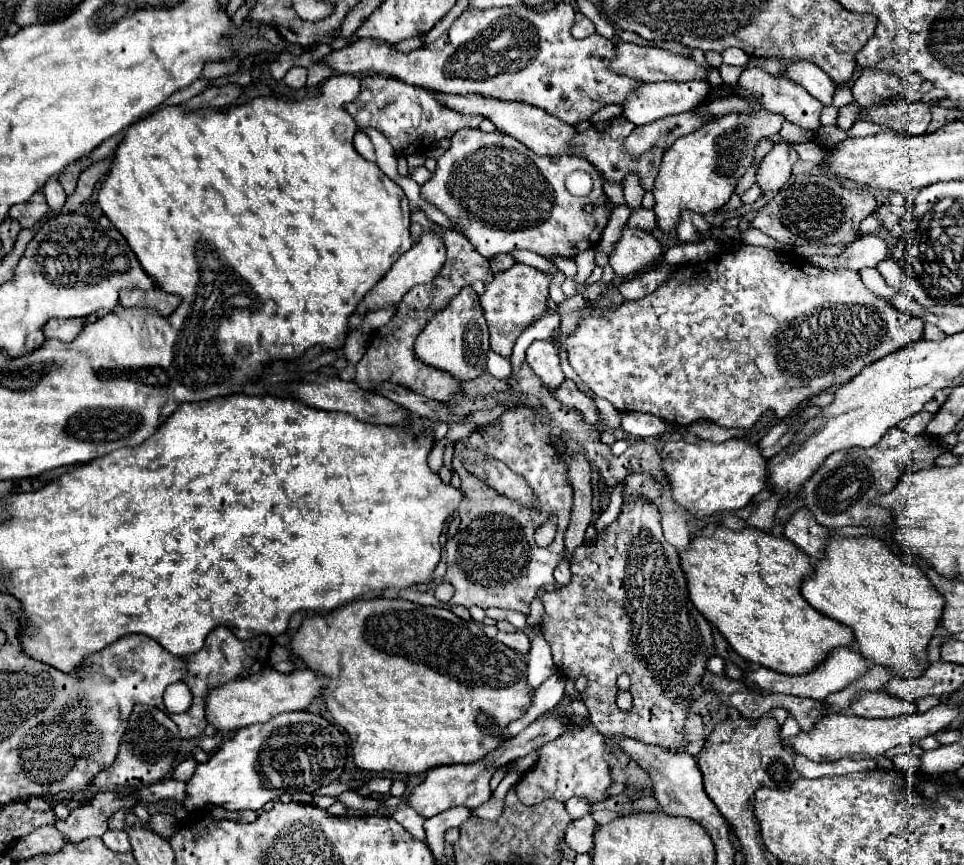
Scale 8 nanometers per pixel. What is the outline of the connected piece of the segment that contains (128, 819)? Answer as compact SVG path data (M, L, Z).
M118 809L108 819L108 829L124 829L124 825L132 825L132 821L136 821L136 817L132 817L128 809Z

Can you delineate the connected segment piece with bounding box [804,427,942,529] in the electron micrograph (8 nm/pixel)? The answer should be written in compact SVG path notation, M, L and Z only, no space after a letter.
M900 427L888 429L880 443L864 449L864 457L852 459L850 455L854 451L858 449L832 453L804 485L804 505L812 511L822 527L838 529L844 525L890 525L890 513L886 509L870 505L870 501L876 495L888 493L888 489L892 489L892 483L896 483L896 479L900 479L904 473L932 469L934 459L942 453L934 439L922 435L908 437Z

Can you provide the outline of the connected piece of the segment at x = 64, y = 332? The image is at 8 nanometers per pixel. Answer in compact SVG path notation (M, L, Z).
M92 313L92 317L84 317L84 319L52 319L48 321L48 325L44 327L44 335L48 339L60 339L60 341L74 341L80 331L88 325L94 323L98 319L96 313Z

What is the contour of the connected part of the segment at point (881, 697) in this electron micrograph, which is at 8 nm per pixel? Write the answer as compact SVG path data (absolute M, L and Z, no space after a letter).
M884 691L864 693L860 695L850 709L858 717L896 717L896 715L910 715L916 711L916 703L906 703L898 697L890 697Z

